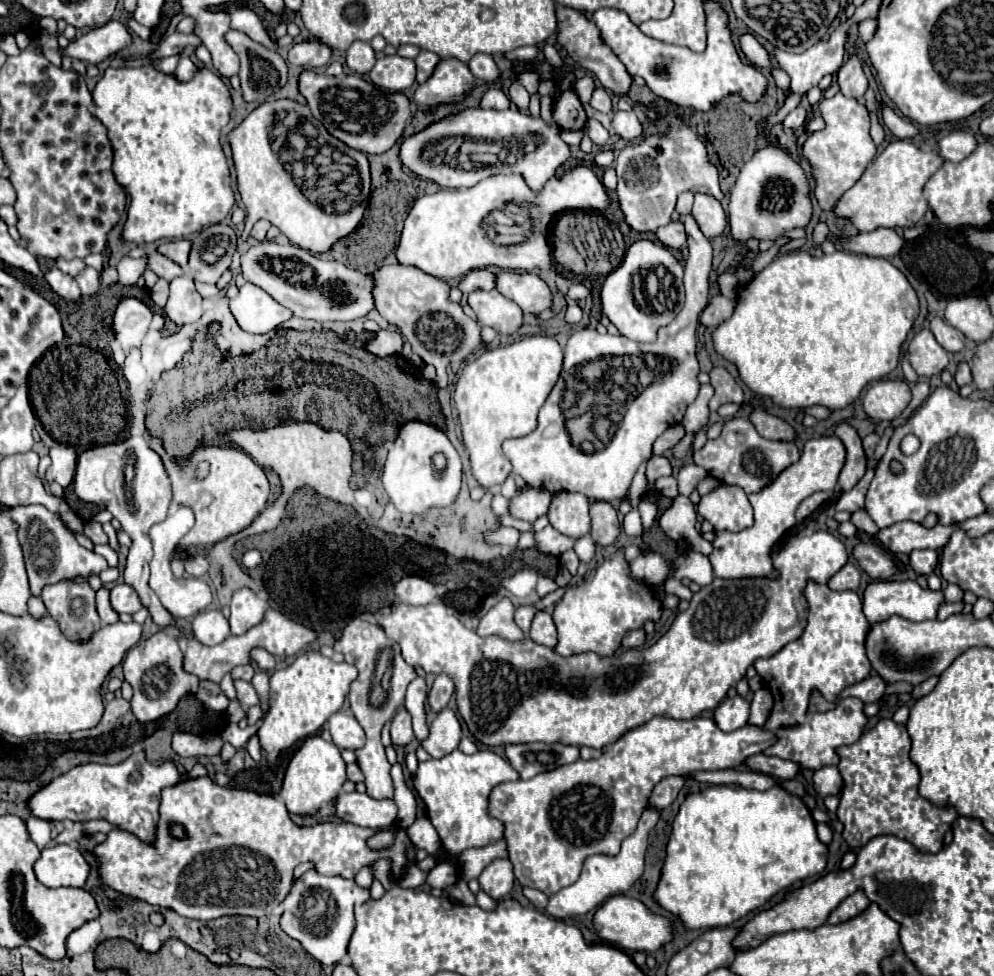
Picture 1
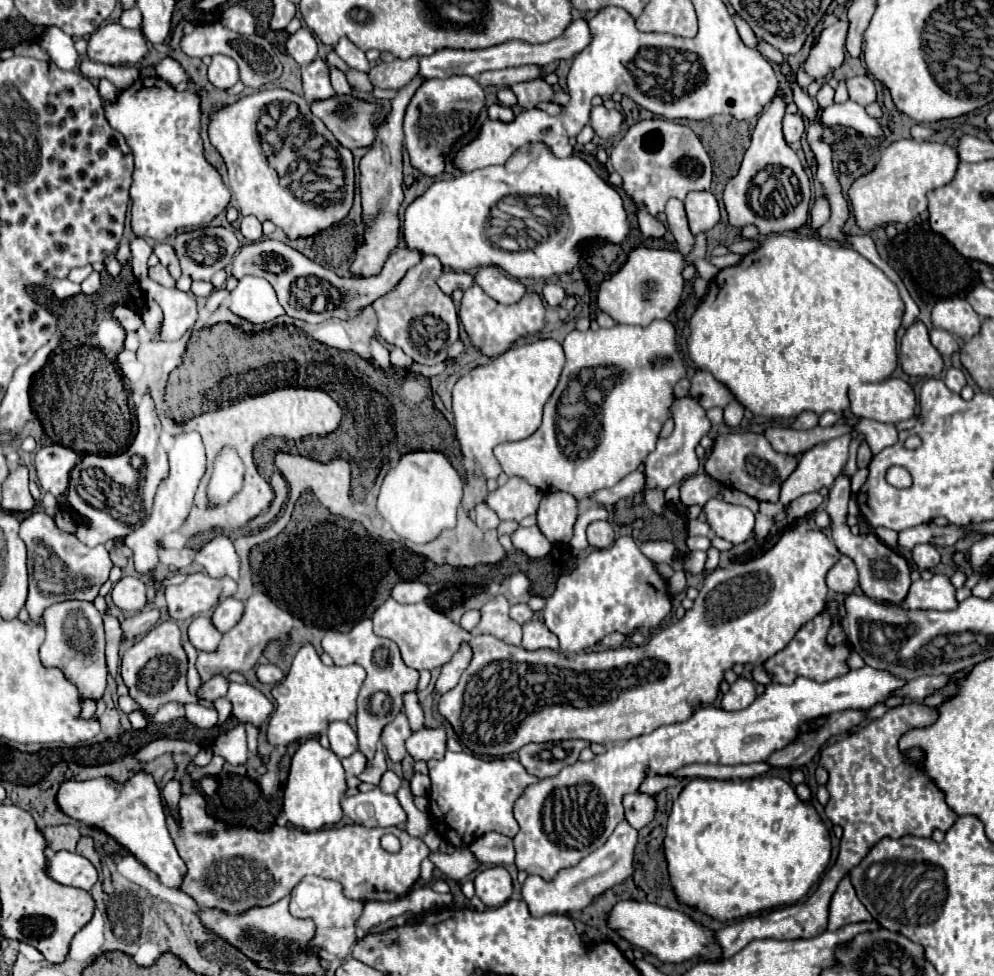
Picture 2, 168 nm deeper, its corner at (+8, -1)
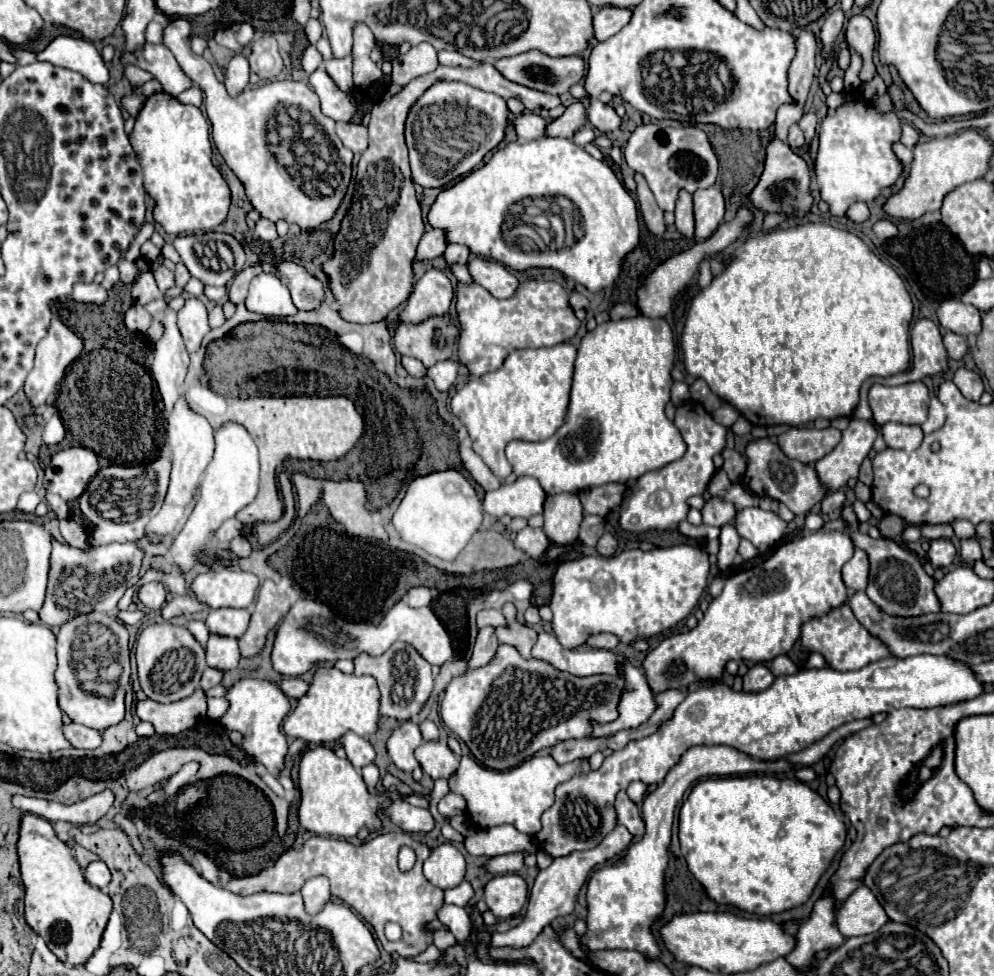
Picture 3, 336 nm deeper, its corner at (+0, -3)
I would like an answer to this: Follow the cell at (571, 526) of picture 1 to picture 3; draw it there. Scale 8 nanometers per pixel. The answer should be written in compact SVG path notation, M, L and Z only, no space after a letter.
M558 493L546 497L544 533L556 545L572 545L578 539L582 523L582 503L574 493Z

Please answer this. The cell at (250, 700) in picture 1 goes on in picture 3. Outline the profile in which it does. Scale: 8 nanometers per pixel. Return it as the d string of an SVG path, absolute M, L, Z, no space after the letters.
M244 677L236 681L228 691L226 691L226 701L230 703L228 711L222 715L222 725L230 731L240 731L242 733L242 743L244 751L250 759L256 763L264 765L268 773L274 777L280 777L280 771L284 769L284 761L288 755L288 741L286 735L282 733L282 721L290 711L290 701L286 695L280 691L278 685L266 681L266 679L256 679L256 677Z

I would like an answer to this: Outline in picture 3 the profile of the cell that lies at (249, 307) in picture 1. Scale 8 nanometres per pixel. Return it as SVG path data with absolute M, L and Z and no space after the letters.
M260 273L250 281L246 309L266 317L286 317L296 315L298 311L292 303L288 287L272 273Z

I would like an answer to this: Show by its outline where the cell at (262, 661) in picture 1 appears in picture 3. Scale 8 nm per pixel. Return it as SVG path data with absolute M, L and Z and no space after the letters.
M300 677L284 679L282 685L280 685L280 689L284 691L286 697L290 697L290 699L300 699L300 697L304 697L304 693L308 693L308 683L306 683L304 679L300 679Z

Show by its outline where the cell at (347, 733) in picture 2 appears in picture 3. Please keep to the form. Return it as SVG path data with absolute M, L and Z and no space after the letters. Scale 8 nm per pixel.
M356 733L344 735L342 745L344 745L344 749L346 749L346 755L348 755L350 763L352 763L356 769L362 769L362 767L374 763L374 759L376 759L376 751L374 751L374 747L370 745L370 741L364 739L364 737L360 737L360 735L356 735Z

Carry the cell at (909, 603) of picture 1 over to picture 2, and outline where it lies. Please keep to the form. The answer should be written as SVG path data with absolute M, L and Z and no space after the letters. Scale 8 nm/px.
M934 575L930 581L918 579L910 585L908 595L898 603L900 607L912 607L912 611L916 609L936 609L936 611L944 611L944 609L956 609L958 603L954 599L956 589L952 587L950 579L946 575Z

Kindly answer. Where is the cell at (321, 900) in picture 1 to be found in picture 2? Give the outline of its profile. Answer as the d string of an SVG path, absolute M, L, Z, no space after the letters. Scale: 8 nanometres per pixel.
M304 877L290 893L290 915L296 919L312 919L316 923L316 935L312 937L312 947L330 953L338 959L346 959L350 947L356 941L356 919L362 915L364 903L348 899L340 883L324 877Z

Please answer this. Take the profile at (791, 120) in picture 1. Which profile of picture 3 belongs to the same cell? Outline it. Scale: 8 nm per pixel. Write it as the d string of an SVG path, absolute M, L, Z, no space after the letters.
M792 125L792 127L790 127L788 145L790 145L792 149L798 149L798 147L802 147L802 145L804 145L804 133L802 133L802 129L800 129L798 125Z

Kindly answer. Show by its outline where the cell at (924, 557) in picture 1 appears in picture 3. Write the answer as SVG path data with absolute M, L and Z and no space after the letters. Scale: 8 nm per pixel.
M934 539L930 543L930 551L928 551L928 557L930 557L930 563L934 567L946 567L954 561L956 557L956 547L950 539Z

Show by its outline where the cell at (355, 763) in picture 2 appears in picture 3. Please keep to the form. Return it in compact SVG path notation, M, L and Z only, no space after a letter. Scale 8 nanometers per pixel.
M374 763L366 765L360 773L362 773L362 777L364 777L364 781L366 781L368 787L376 787L376 783L380 781L380 773L378 773L378 767Z

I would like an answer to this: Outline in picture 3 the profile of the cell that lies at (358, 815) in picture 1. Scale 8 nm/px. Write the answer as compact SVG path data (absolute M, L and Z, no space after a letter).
M406 801L392 803L386 811L390 819L406 833L418 833L418 831L432 831L434 829L434 817L428 809L414 807Z

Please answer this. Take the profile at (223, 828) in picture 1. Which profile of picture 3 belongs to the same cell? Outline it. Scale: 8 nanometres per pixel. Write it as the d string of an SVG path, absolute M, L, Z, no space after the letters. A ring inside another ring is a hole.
M384 833L378 835L362 845L352 845L344 839L330 839L330 837L310 837L300 851L290 849L274 863L274 867L260 871L258 875L250 877L232 877L226 885L228 891L238 895L252 895L260 891L270 893L296 893L302 889L304 881L316 875L326 875L330 879L332 895L356 909L368 925L372 925L376 937L384 945L388 953L396 951L404 959L412 959L426 951L432 943L434 929L430 923L438 919L438 911L444 905L444 891L432 885L422 875L422 863L428 859L430 847L412 839L408 833ZM400 847L410 847L416 851L416 865L412 871L402 873L398 869L396 857ZM388 921L398 921L404 935L400 941L388 941L384 935L384 925Z

